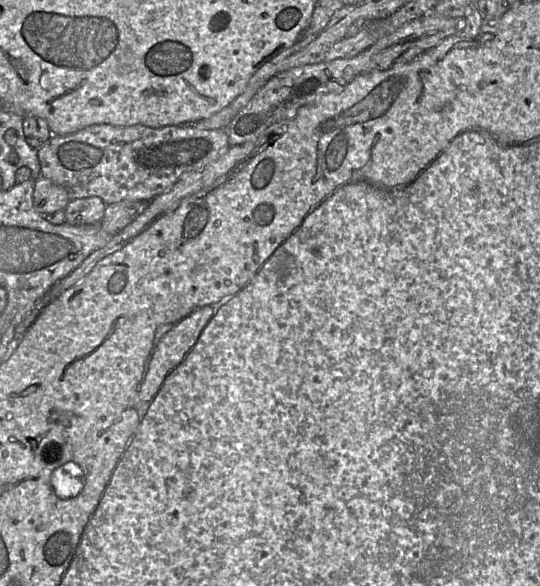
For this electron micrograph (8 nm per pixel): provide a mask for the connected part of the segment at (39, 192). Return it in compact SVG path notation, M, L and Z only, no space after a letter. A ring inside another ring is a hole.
M39 177L34 186L33 203L37 212L47 215L64 210L70 202L67 191L45 177Z

